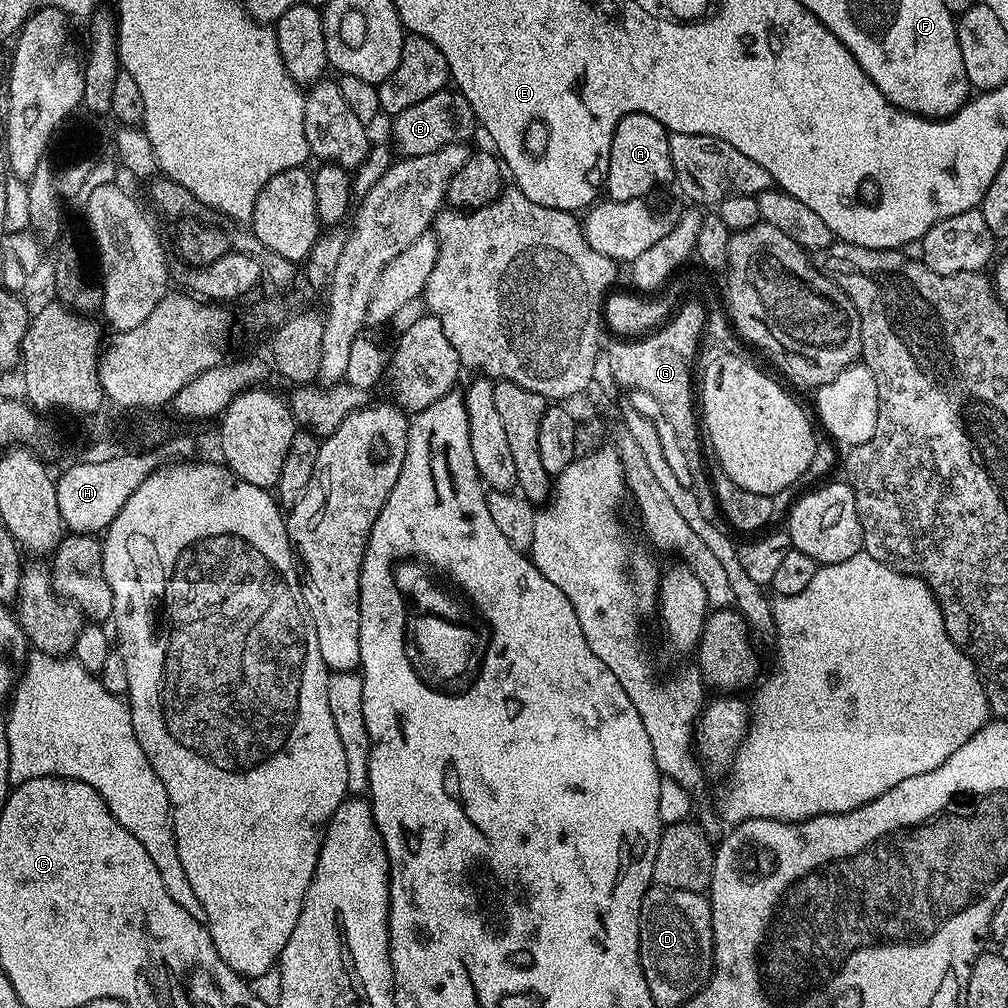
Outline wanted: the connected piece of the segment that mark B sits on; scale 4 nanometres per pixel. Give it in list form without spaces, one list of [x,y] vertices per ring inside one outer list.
[[[459,90],[430,94],[430,98],[425,98],[414,106],[406,106],[406,110],[391,117],[390,123],[393,140],[391,143],[401,157],[434,154],[434,150],[442,150],[442,146],[471,141],[472,131],[477,131],[478,128],[474,110]]]

